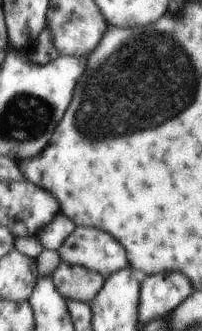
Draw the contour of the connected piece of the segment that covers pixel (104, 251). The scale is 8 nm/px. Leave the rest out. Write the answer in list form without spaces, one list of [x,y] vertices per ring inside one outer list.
[[[78,227],[75,233],[67,239],[60,253],[63,263],[85,267],[99,273],[104,279],[109,278],[112,274],[118,274],[119,271],[130,266],[129,257],[126,255],[123,245],[117,243],[111,235],[107,235],[95,227]]]

